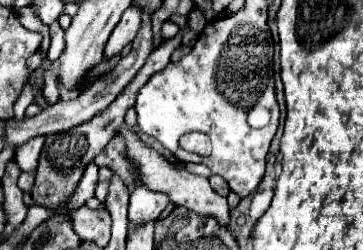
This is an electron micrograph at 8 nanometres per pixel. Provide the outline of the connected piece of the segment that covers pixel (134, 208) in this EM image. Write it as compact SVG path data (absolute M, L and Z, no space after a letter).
M137 188L131 194L129 202L129 228L139 228L147 222L155 222L169 202L165 196L157 196L157 192L149 192L147 188Z

